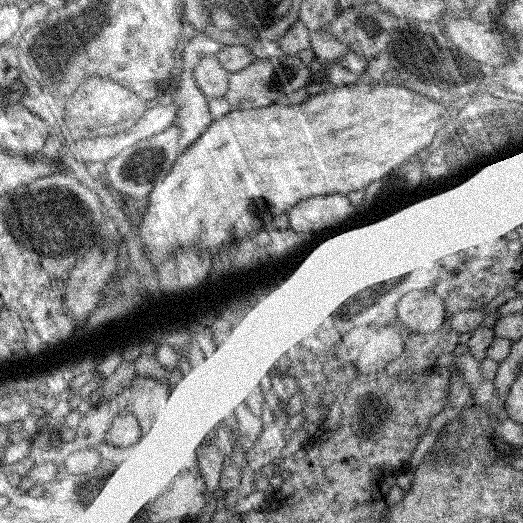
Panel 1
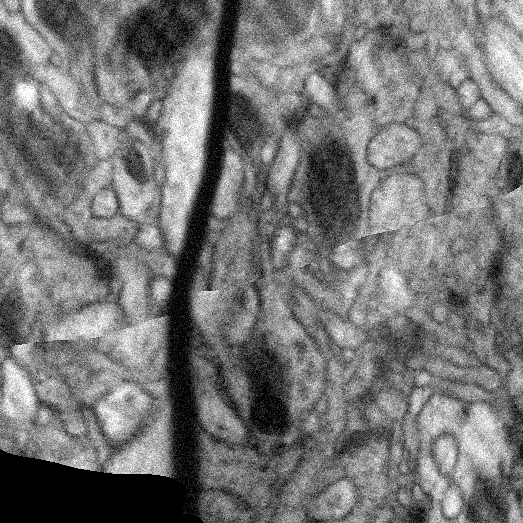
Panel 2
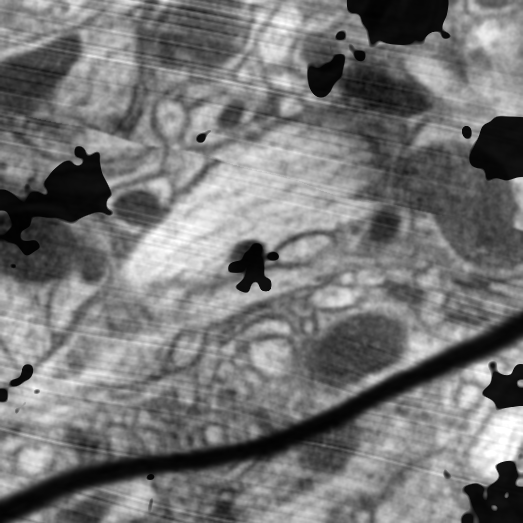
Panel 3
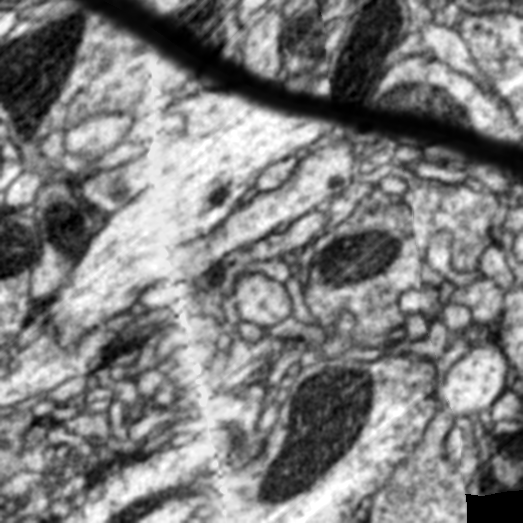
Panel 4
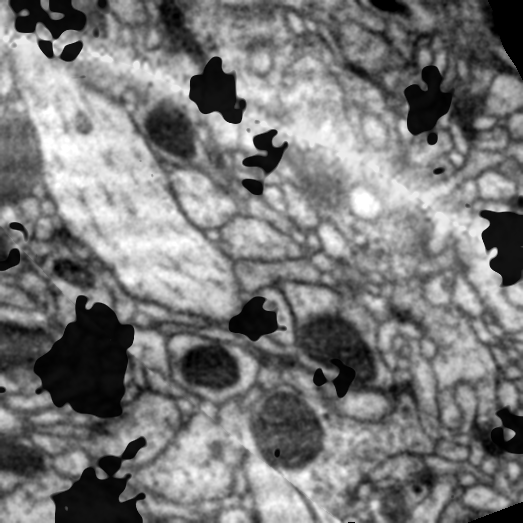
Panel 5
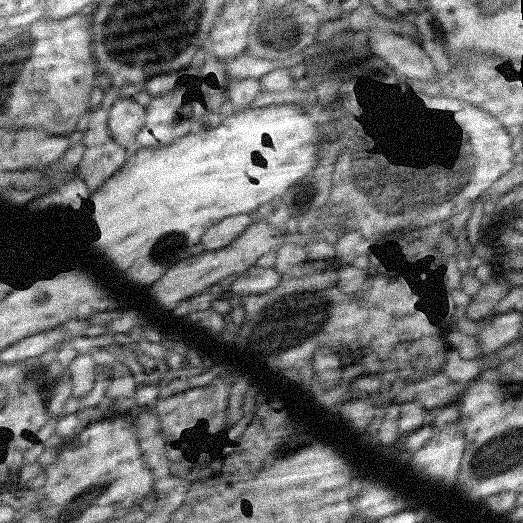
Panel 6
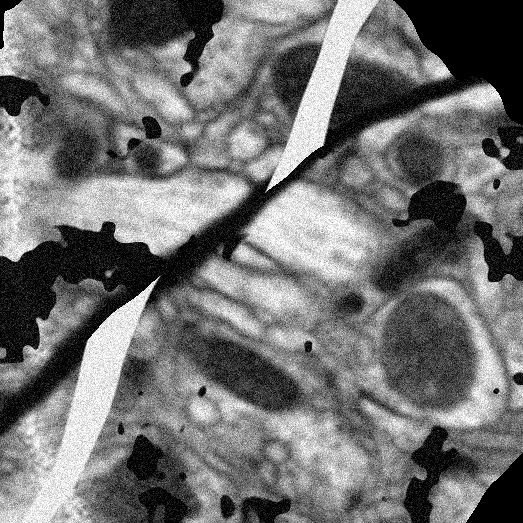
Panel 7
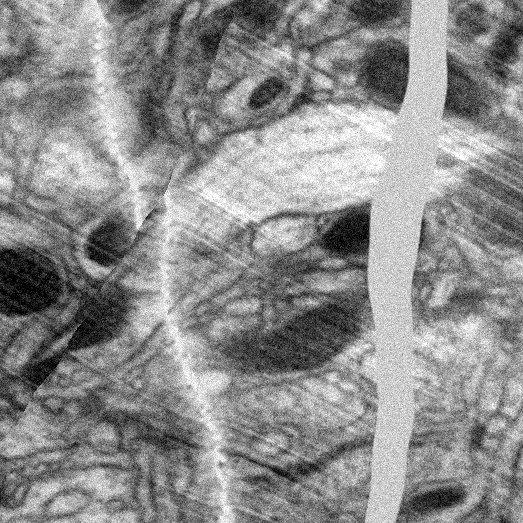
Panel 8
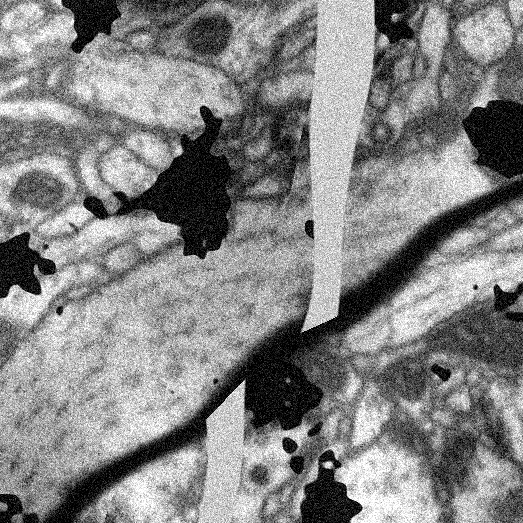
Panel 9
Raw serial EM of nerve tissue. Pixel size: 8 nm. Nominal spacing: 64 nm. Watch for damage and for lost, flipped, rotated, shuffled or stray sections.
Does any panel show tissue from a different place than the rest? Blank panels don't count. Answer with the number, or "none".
9

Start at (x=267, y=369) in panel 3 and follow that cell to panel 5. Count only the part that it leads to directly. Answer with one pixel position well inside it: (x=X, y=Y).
(x=301, y=211)

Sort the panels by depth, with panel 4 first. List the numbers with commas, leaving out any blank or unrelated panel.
4, 7, 6, 3, 1, 2, 8, 5

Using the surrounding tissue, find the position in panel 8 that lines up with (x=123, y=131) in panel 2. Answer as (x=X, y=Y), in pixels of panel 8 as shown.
(x=291, y=75)

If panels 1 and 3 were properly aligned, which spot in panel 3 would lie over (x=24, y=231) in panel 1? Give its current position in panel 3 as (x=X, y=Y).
(x=9, y=253)

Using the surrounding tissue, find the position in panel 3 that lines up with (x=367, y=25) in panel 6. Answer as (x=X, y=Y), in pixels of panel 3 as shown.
(x=410, y=53)

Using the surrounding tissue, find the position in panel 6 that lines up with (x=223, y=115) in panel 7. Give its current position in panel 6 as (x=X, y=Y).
(x=92, y=120)

